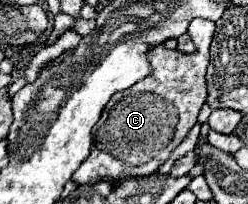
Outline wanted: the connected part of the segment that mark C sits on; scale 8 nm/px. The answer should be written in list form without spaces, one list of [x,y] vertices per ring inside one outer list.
[[[195,18],[188,27],[196,51],[187,55],[157,45],[149,51],[153,73],[137,81],[127,91],[115,93],[101,113],[101,121],[93,127],[93,149],[81,167],[73,173],[77,185],[97,181],[123,181],[125,177],[147,177],[163,165],[173,149],[187,137],[205,103],[205,69],[209,65],[209,45],[215,23]]]

